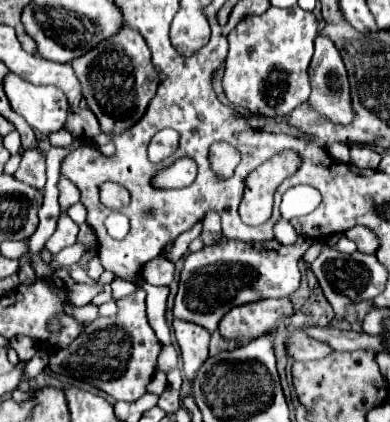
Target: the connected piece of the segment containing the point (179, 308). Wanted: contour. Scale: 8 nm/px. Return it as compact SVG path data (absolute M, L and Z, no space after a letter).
M221 236L217 244L187 254L179 274L179 292L173 304L175 318L195 322L213 332L217 330L219 320L239 304L255 302L261 298L289 296L299 288L301 272L297 262L311 244L313 242L305 236L299 236L297 242L291 246L283 246L279 242L257 244L257 242L229 240Z

